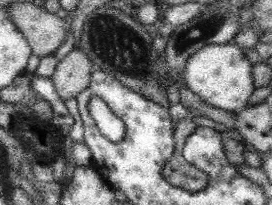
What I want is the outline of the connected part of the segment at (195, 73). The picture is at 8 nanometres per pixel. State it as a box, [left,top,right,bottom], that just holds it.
[183,43,256,111]

